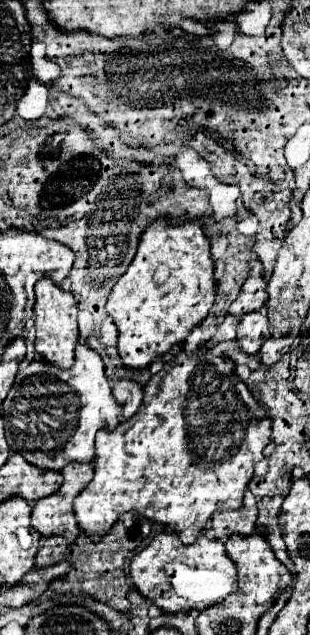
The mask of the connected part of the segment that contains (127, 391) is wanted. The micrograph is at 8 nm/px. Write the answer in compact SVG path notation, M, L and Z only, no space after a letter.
M113 380L113 396L123 406L123 418L129 418L141 406L143 388L135 380Z

